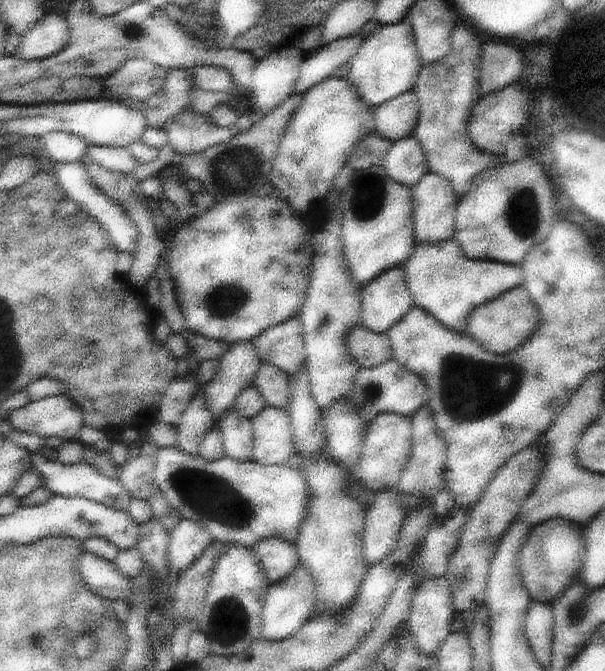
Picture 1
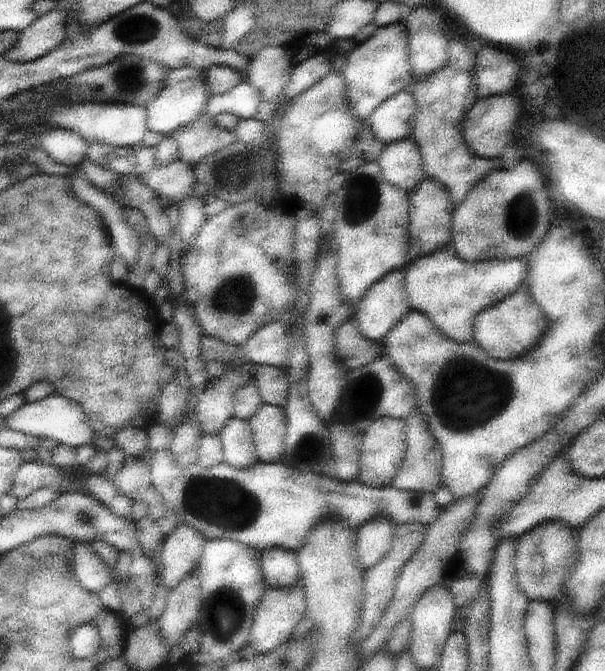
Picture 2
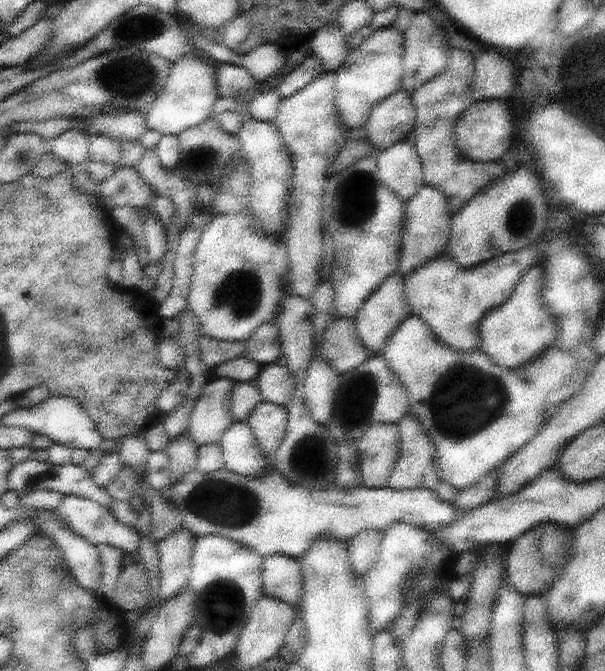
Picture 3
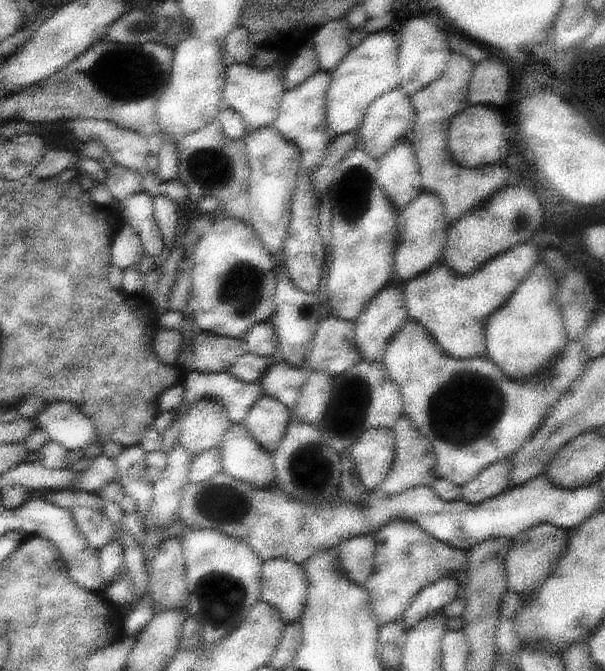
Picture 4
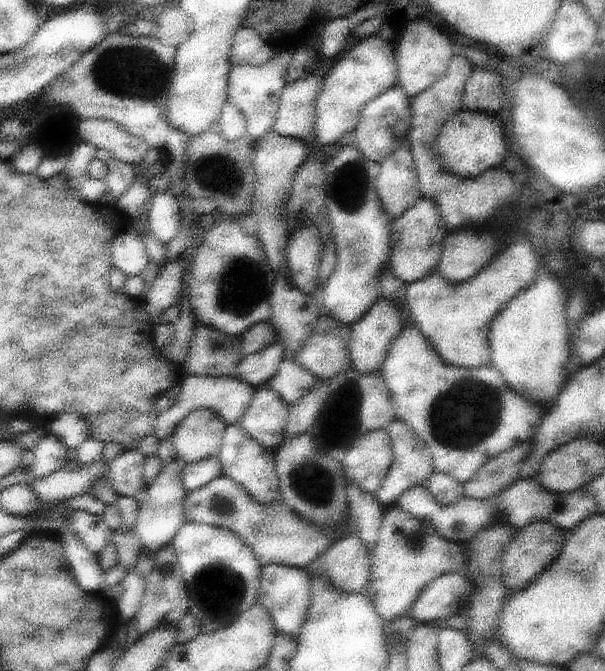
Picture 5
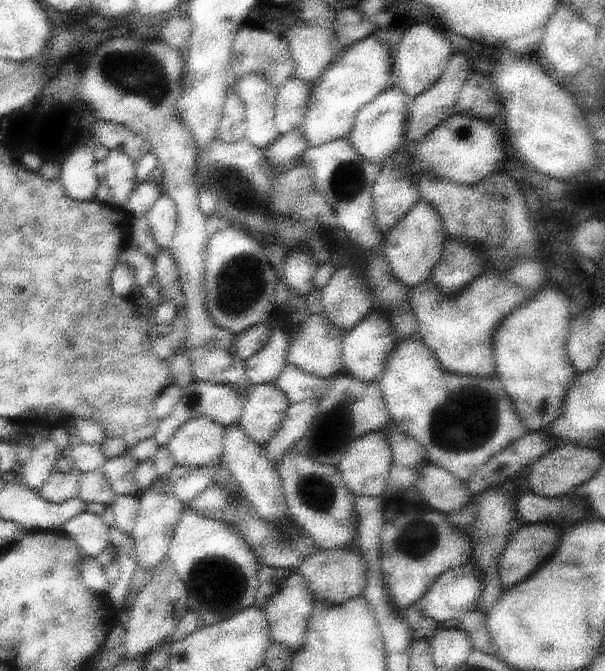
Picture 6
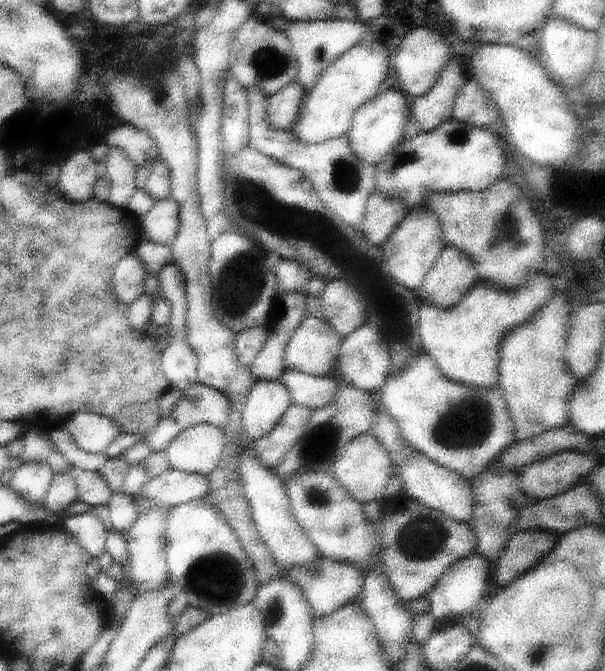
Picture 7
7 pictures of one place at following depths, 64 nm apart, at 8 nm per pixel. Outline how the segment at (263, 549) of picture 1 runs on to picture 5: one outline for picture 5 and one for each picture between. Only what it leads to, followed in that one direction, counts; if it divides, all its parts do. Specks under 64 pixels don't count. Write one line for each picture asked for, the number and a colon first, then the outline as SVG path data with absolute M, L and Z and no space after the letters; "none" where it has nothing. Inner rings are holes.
2: M267 548L263 550L263 576L267 588L293 588L303 582L299 552L287 548Z
3: M267 556L263 564L265 596L279 598L287 604L301 606L303 602L303 566L301 560L289 556Z
4: M285 558L267 560L263 564L261 602L279 610L285 624L301 622L309 602L309 578L305 568Z
5: M267 564L263 568L263 588L259 594L259 604L269 610L279 636L299 640L301 628L313 604L311 590L313 590L313 576L305 568L295 568L287 564Z

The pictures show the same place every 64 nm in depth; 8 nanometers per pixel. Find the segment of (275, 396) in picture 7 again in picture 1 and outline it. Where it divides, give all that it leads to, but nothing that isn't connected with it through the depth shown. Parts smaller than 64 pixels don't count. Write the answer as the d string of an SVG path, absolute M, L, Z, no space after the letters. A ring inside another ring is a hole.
M267 406L253 422L255 450L251 460L263 466L287 466L297 452L291 412Z

